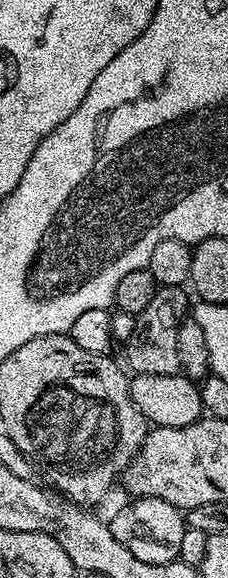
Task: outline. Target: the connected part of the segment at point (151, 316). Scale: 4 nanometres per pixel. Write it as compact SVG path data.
M160 287L156 295L152 295L152 303L148 303L144 311L137 313L135 331L124 342L124 349L126 349L124 365L131 374L172 375L181 370L182 364L180 363L180 350L176 348L176 335L188 313L186 291L182 287Z

